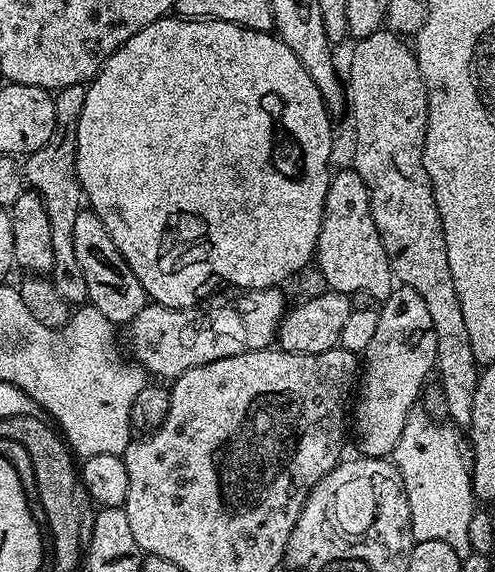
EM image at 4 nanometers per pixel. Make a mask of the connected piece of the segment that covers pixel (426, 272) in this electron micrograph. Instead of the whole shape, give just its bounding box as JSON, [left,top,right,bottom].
[347,28,479,428]

